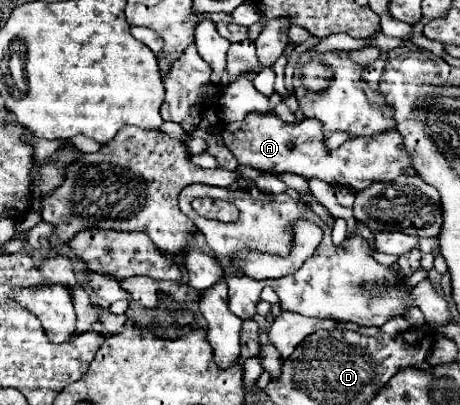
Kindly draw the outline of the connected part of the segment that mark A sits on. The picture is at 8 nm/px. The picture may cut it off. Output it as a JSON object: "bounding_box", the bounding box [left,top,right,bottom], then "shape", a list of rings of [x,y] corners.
{"bounding_box":[223,112,415,190],"shape":[[[251,112],[241,122],[225,124],[223,142],[241,166],[251,166],[269,174],[293,172],[305,180],[319,178],[329,186],[349,186],[353,190],[363,190],[373,182],[391,182],[401,174],[415,174],[409,156],[403,150],[403,138],[397,130],[383,132],[379,136],[351,138],[339,148],[327,150],[323,124],[319,124],[319,120],[305,118],[297,124],[287,124],[271,112]]]}

